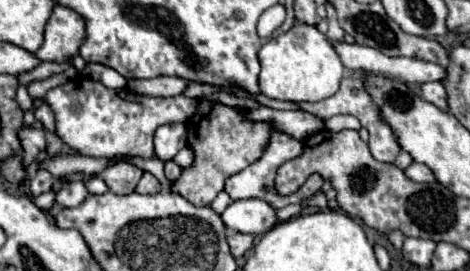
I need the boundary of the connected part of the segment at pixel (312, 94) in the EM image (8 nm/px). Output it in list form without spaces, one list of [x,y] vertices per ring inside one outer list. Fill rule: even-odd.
[[[296,22],[286,34],[268,40],[258,50],[260,60],[260,90],[268,98],[292,102],[318,102],[338,92],[344,76],[344,66],[332,40],[316,26]]]

